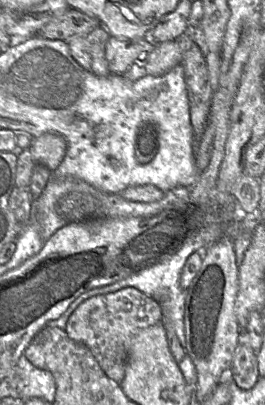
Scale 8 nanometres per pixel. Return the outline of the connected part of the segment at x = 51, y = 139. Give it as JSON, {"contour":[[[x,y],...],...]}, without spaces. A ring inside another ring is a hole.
{"contour":[[[46,132],[34,138],[29,149],[36,164],[41,164],[53,171],[64,158],[67,143],[62,135]]]}

